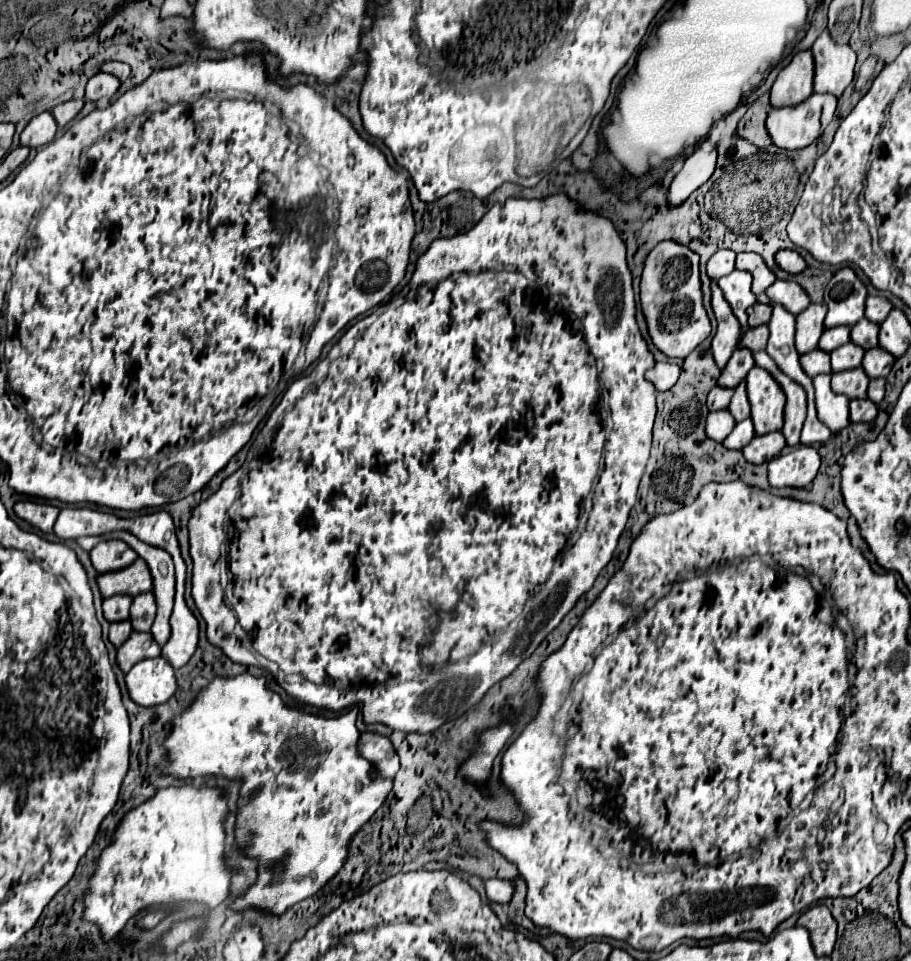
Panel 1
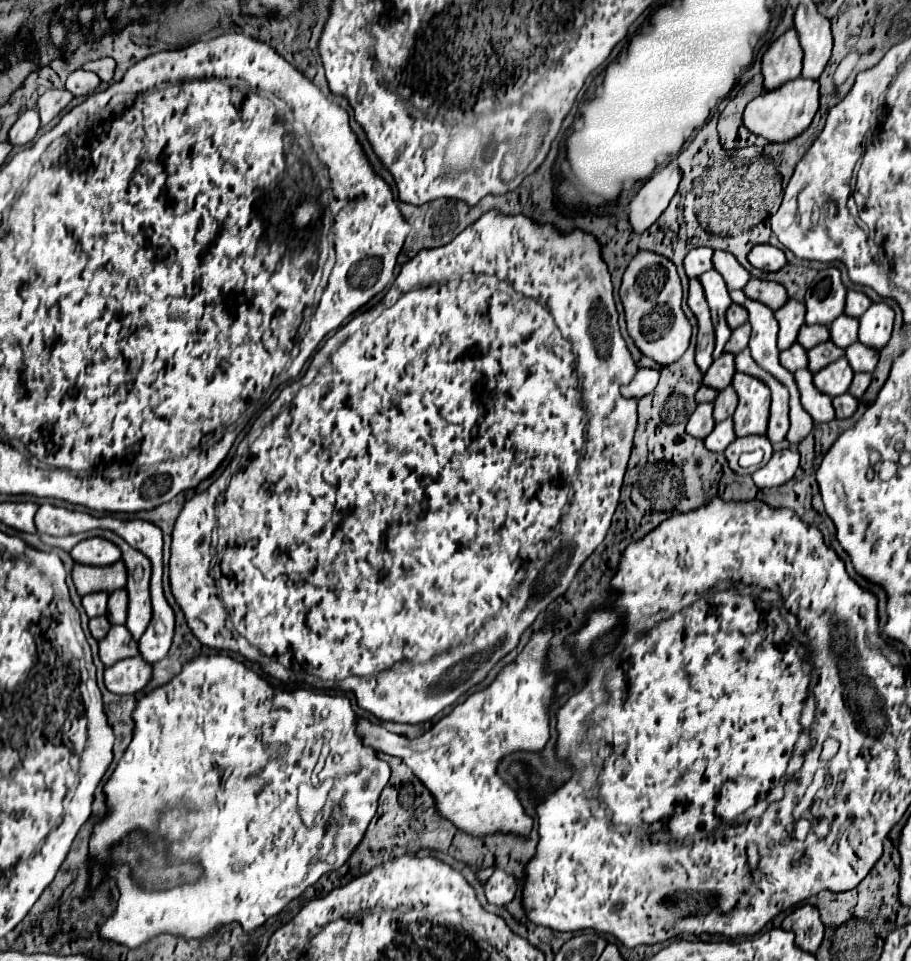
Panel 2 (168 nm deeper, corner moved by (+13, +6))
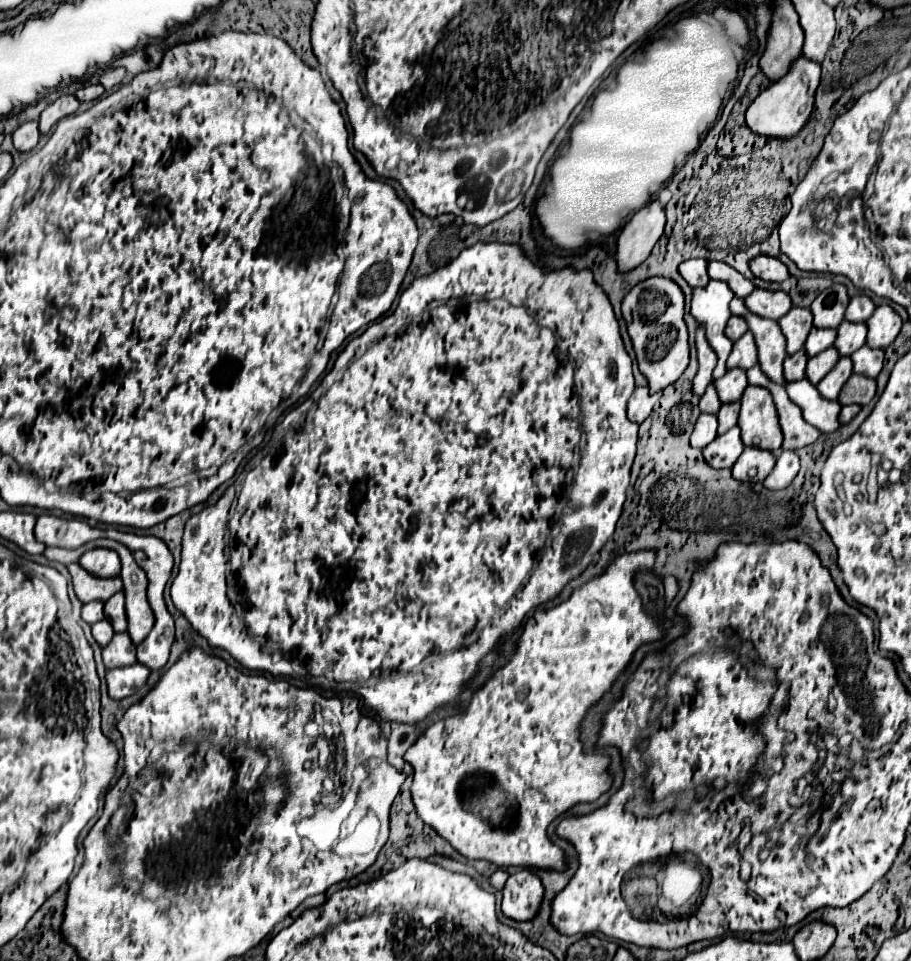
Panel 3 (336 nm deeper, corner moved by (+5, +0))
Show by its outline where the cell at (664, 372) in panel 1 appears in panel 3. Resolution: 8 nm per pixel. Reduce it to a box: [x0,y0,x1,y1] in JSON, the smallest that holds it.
[627,387,661,423]

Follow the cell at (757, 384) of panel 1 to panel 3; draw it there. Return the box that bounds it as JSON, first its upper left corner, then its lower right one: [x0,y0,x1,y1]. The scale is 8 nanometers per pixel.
[739,385,781,451]

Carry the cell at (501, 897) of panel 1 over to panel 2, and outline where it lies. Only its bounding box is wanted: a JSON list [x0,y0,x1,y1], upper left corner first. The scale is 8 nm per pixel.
[485,869,517,905]

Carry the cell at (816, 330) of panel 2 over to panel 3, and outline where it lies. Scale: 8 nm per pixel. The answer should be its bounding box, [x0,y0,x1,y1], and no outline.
[805,327,837,357]

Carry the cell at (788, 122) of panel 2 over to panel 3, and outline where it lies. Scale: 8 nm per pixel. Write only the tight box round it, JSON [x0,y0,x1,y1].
[747,57,821,137]

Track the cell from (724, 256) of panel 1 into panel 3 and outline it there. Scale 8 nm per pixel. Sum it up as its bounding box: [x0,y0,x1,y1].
[679,259,709,287]

